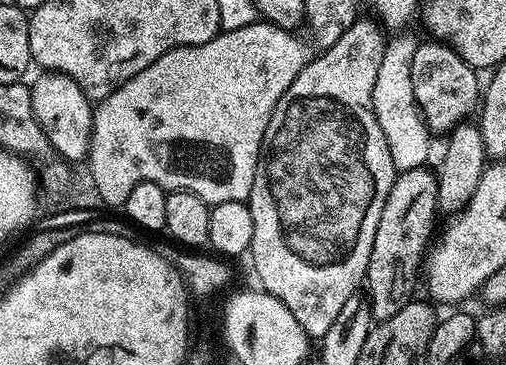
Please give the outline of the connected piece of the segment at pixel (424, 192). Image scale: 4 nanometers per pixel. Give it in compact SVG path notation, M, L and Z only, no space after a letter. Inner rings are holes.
M428 166L416 167L410 171L402 171L391 185L391 193L387 193L387 201L383 205L383 213L379 213L379 226L375 229L375 241L371 245L371 257L367 261L367 273L364 286L369 287L368 309L374 320L395 317L405 303L410 302L409 290L413 287L413 274L422 268L423 258L430 246L429 233L433 229L433 221L439 216L437 206L437 176Z

